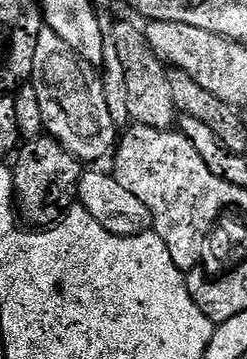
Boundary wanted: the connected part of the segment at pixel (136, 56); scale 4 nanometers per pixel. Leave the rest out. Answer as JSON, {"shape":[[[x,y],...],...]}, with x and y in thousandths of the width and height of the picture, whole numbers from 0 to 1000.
{"shape":[[[478,64],[441,78],[441,117],[470,125],[470,159],[502,181],[502,237],[518,237],[518,315],[547,345],[583,354],[628,354],[664,365],[709,351],[729,315],[696,281],[696,245],[680,240],[676,184],[652,175],[615,148],[587,95],[526,64]]]}

